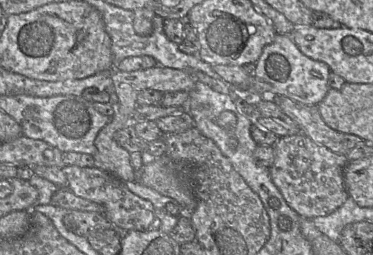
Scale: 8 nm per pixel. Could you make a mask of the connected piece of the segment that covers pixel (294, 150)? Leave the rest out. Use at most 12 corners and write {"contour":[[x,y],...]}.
{"contour":[[298,133],[278,138],[269,173],[301,217],[349,197],[345,155]]}

